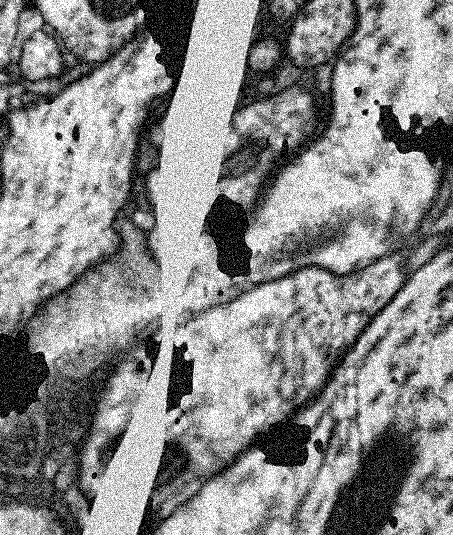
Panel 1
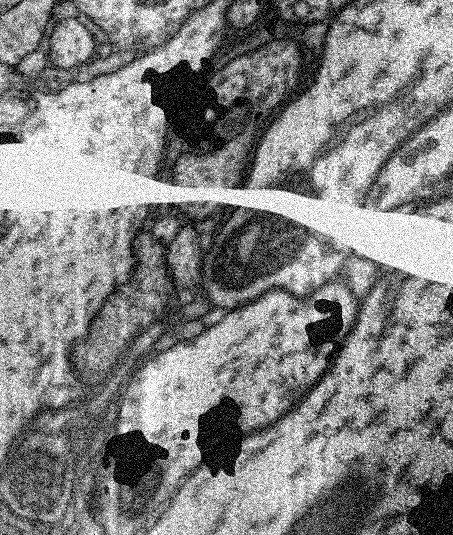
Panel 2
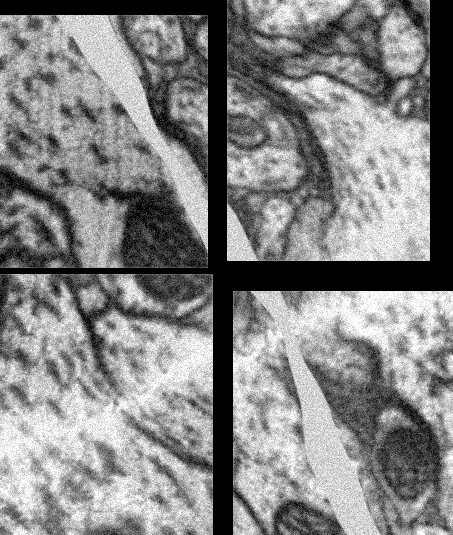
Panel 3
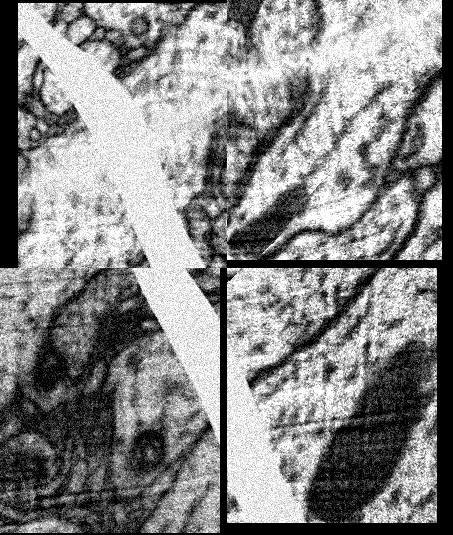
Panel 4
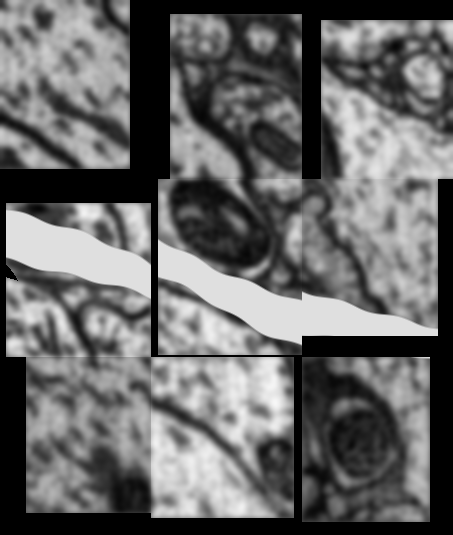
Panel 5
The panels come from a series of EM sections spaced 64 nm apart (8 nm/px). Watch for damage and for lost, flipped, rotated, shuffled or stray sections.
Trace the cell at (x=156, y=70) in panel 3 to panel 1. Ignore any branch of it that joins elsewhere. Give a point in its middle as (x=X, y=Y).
(x=324, y=80)

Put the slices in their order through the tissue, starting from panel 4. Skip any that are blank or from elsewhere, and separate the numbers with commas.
4, 1, 2, 5, 3

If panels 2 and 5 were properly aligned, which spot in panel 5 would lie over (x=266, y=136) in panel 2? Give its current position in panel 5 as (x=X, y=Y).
(x=234, y=158)

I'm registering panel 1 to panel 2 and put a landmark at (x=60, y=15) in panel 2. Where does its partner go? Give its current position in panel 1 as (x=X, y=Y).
(x=28, y=28)

